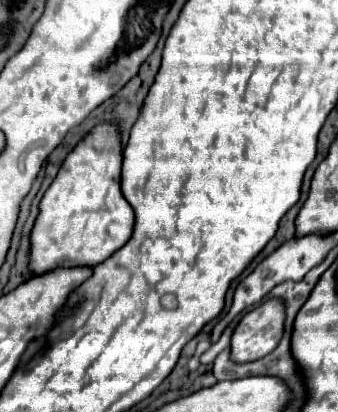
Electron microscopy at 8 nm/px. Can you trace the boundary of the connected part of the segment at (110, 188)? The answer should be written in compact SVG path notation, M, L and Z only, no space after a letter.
M100 123L90 129L82 141L66 155L56 179L44 193L40 201L40 215L30 235L30 271L34 275L46 273L54 267L96 267L118 251L132 235L134 229L134 211L120 191L120 169L122 169L122 143L116 123Z

